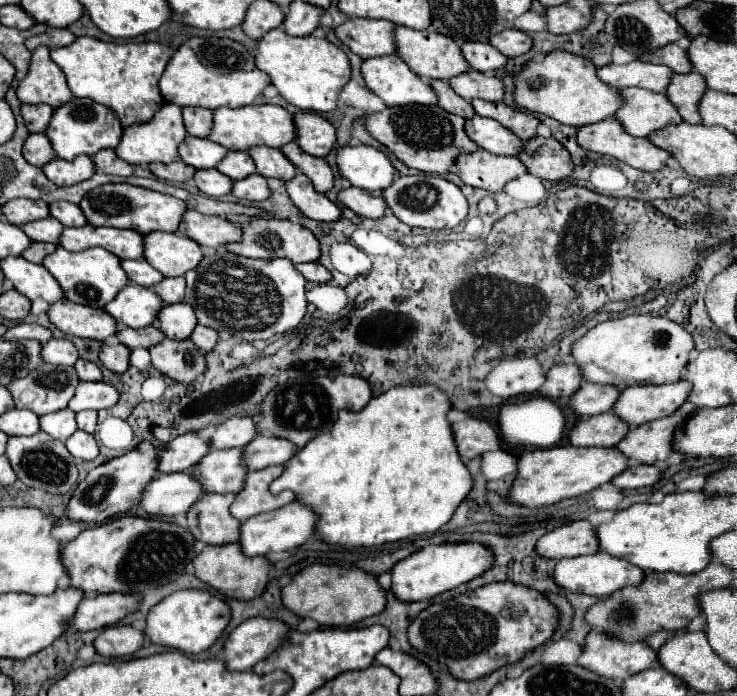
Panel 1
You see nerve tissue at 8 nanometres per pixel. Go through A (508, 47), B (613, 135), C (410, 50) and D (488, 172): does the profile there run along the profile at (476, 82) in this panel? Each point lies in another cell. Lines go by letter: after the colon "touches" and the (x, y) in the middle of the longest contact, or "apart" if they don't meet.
A: apart
B: apart
C: touches (457, 74)
D: apart

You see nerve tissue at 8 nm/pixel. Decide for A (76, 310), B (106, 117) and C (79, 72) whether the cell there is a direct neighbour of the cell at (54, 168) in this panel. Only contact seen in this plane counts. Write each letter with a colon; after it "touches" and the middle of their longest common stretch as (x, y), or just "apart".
A: apart
B: touches (74, 158)
C: apart

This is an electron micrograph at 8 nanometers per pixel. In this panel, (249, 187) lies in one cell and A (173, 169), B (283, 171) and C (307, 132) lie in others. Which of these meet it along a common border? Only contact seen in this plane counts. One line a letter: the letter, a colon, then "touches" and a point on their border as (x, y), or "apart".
A: apart
B: touches (260, 175)
C: apart

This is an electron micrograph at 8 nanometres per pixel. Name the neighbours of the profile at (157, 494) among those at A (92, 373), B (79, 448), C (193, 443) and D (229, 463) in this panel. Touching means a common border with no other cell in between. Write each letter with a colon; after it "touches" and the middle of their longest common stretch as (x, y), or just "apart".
A: apart
B: apart
C: touches (174, 472)
D: touches (198, 480)

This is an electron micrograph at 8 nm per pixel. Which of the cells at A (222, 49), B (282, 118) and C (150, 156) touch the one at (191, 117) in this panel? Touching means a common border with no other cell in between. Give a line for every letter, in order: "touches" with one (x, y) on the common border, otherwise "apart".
A: touches (198, 106)
B: touches (211, 124)
C: touches (183, 122)

